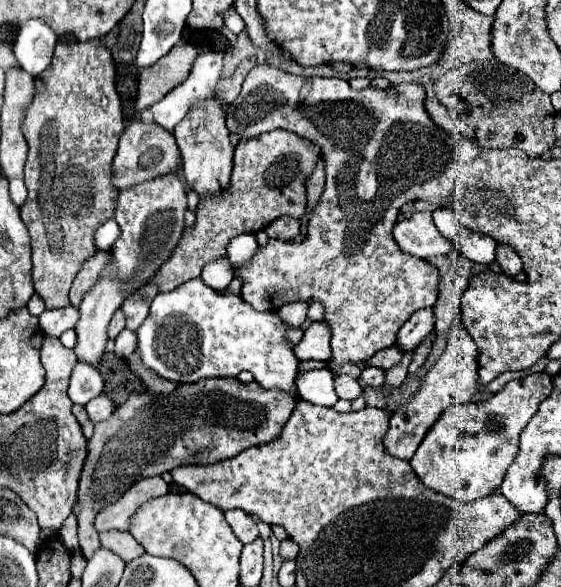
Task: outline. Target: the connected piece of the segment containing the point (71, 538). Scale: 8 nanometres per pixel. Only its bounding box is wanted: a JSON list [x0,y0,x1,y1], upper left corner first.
[59,514,81,552]

